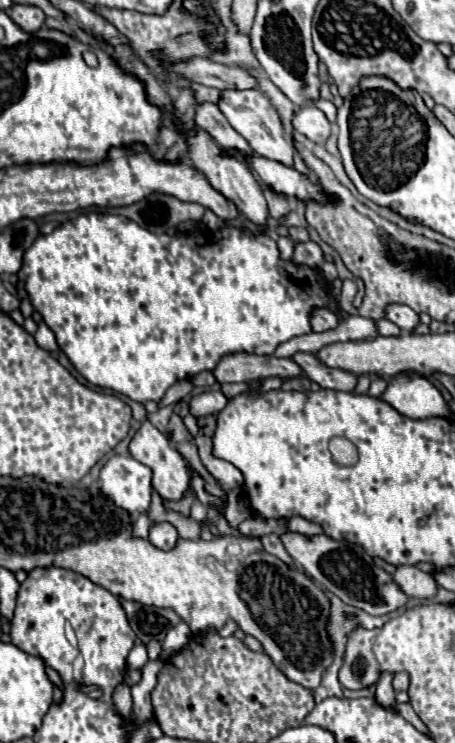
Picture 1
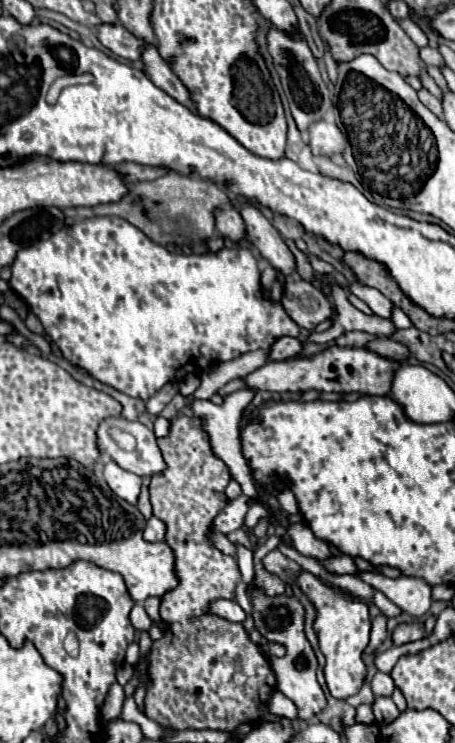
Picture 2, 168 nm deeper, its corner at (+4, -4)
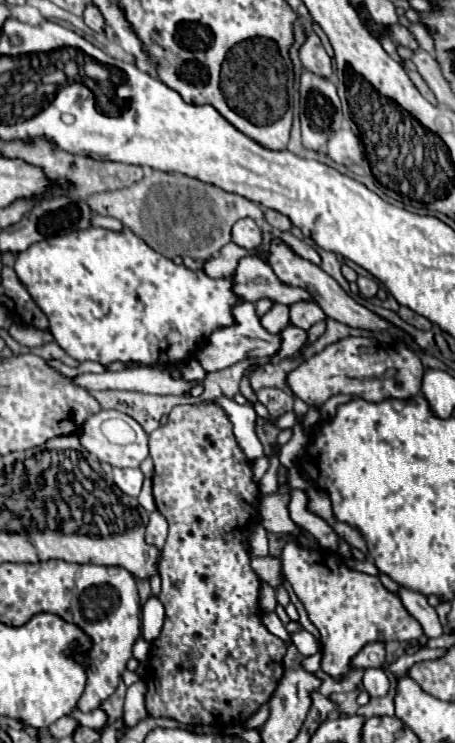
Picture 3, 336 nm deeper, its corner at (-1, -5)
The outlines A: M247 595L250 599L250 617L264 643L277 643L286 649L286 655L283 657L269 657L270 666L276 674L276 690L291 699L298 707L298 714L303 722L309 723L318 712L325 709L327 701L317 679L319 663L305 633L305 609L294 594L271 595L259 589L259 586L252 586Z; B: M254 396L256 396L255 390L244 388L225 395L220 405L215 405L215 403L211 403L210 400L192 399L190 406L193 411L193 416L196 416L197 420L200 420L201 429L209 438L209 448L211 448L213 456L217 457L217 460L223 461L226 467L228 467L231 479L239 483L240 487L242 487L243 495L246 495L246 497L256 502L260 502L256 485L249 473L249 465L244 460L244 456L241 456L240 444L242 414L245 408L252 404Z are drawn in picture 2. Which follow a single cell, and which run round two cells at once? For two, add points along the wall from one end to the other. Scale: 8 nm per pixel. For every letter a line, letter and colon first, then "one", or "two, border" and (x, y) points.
A: one
B: one

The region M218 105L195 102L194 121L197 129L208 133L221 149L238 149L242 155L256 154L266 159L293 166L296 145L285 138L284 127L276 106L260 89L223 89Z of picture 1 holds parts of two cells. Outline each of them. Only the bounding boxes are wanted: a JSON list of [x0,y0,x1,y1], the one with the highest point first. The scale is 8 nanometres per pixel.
[[218,89,296,166],[194,102,253,155]]

